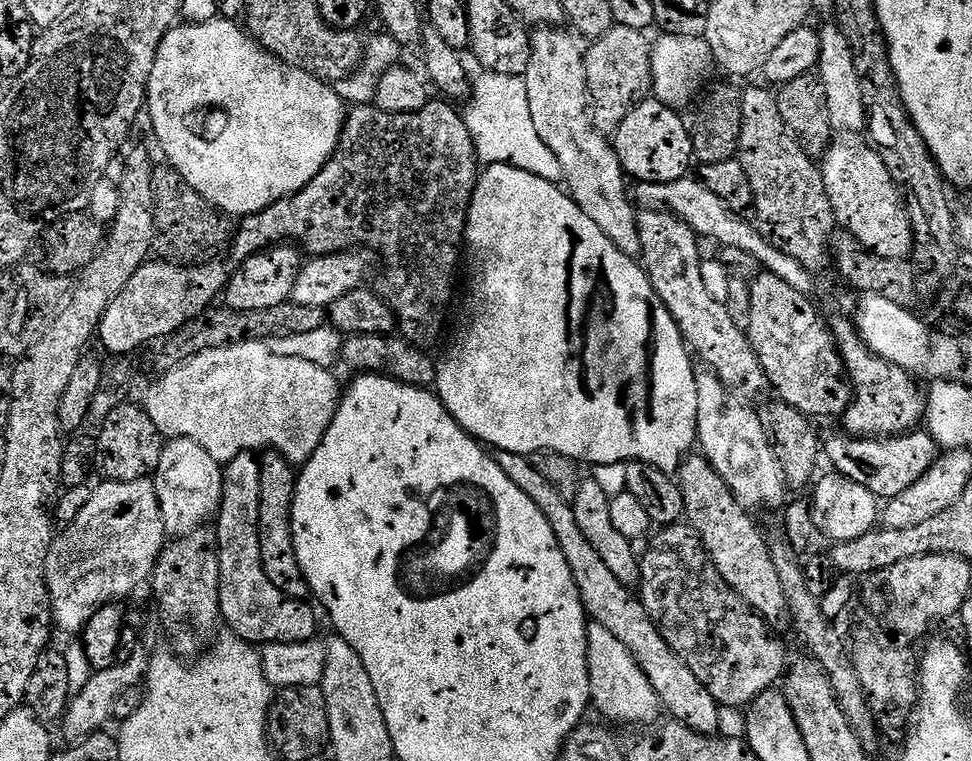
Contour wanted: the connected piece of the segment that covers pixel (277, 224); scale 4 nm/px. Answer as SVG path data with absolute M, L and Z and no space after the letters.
M436 98L426 106L422 106L420 112L384 112L375 106L356 106L347 113L344 128L340 131L340 141L336 143L336 153L326 162L326 166L311 180L300 192L287 196L284 200L274 202L266 210L255 212L253 216L245 216L239 221L231 241L232 256L236 262L248 260L254 254L265 252L267 248L275 248L278 244L291 242L299 246L309 257L329 256L335 252L349 250L367 250L369 253L377 252L384 259L384 273L380 276L378 291L380 297L388 303L390 310L396 316L399 335L413 344L423 345L423 340L436 336L440 327L444 324L444 315L448 312L448 303L452 300L452 287L456 284L456 267L462 264L462 249L464 248L464 231L466 230L466 218L468 207L472 201L472 195L476 189L478 179L478 157L476 147L472 141L470 130L466 126L463 115L451 108L451 103Z

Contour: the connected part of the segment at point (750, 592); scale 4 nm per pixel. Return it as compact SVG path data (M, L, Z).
M702 454L689 455L680 465L678 483L684 499L684 516L686 520L696 523L696 527L700 528L700 532L708 542L708 548L712 549L712 555L715 556L716 562L720 566L720 571L727 576L728 584L735 584L735 590L740 591L744 601L761 618L768 621L769 625L776 626L780 619L783 617L785 619L789 615L786 593L782 590L782 581L778 578L773 559L770 558L765 533L761 529L752 528L753 513L749 509L743 508L739 500L734 498L730 486L726 486L726 482L722 482L718 470L714 470L714 466L710 466L710 462Z

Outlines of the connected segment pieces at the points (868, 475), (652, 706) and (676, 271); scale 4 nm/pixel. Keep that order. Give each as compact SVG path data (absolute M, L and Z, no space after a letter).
M914 430L905 435L894 437L861 438L845 433L830 434L823 439L822 448L824 456L830 460L831 466L837 473L848 477L850 480L864 486L872 495L880 500L889 500L904 493L928 472L932 465L939 459L940 447L927 431Z
M595 622L588 626L588 673L592 704L606 719L617 720L620 724L652 725L661 719L662 705L658 694L630 650L626 650L626 646L606 630L606 626Z
M643 209L636 220L642 266L660 300L679 326L691 353L715 372L725 388L741 398L758 395L768 383L747 333L733 322L726 304L717 302L703 285L699 237L682 219L665 210Z

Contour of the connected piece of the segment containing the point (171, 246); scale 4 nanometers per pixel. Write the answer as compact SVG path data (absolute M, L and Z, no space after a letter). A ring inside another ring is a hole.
M171 166L157 167L152 173L154 194L156 195L156 234L154 252L161 260L169 264L191 266L203 261L215 248L229 243L233 235L233 225L229 217L214 207L190 182L181 178Z

